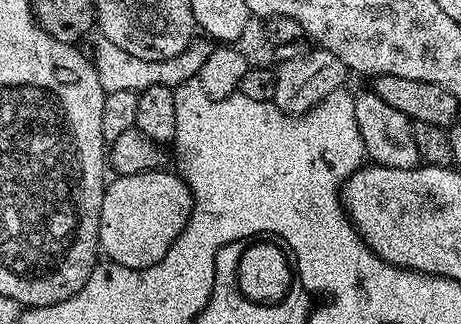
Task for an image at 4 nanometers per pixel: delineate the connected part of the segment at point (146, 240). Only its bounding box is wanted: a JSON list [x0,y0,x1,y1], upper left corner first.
[100,172,192,269]

